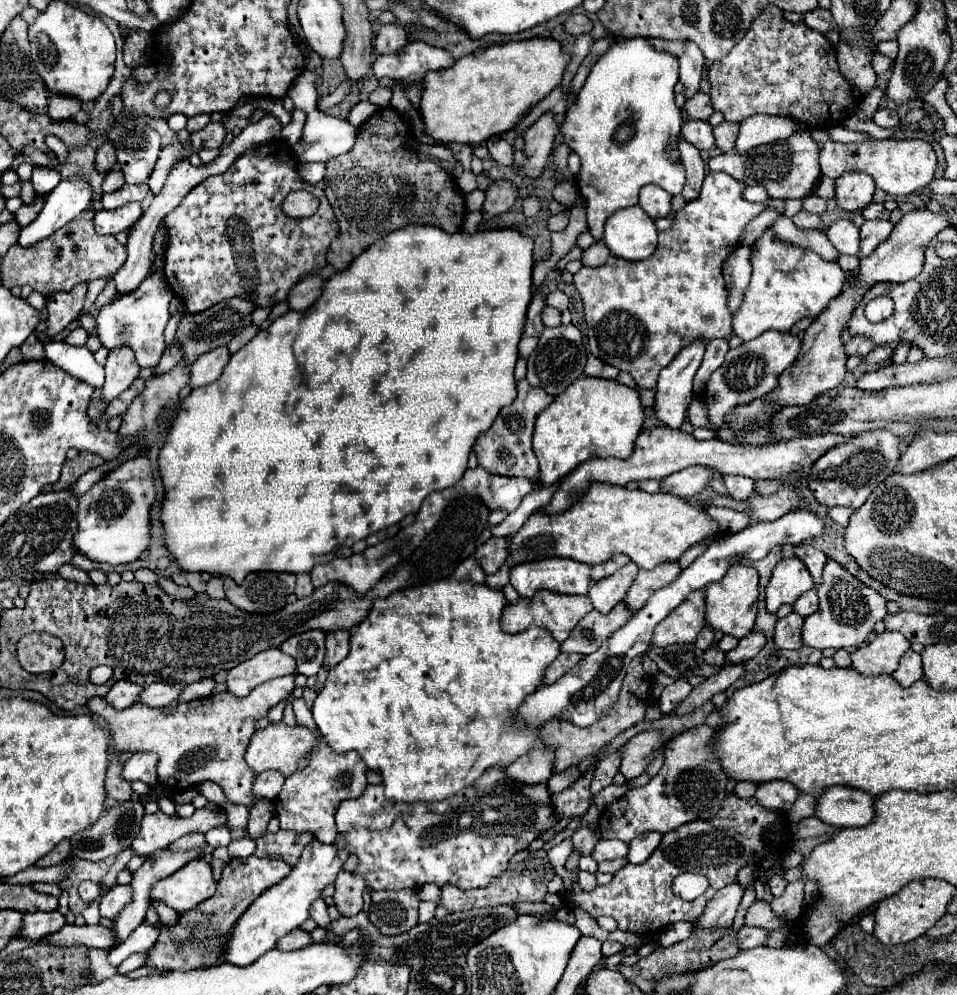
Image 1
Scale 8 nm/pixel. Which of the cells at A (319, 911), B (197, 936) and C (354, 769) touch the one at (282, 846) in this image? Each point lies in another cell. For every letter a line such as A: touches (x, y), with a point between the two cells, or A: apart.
A: apart
B: touches (273, 857)
C: touches (299, 831)

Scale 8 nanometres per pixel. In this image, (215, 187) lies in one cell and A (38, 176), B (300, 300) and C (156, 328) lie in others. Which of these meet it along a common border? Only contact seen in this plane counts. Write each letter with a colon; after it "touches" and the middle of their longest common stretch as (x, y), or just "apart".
A: apart
B: touches (294, 284)
C: touches (168, 283)

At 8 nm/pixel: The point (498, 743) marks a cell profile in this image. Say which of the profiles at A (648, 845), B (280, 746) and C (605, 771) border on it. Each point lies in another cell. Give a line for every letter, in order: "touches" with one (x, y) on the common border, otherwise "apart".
A: apart
B: touches (320, 734)
C: apart

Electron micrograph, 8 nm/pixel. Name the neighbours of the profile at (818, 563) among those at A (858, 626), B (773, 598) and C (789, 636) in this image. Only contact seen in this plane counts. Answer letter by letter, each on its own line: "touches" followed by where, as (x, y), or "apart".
A: touches (821, 572)
B: touches (807, 568)
C: apart

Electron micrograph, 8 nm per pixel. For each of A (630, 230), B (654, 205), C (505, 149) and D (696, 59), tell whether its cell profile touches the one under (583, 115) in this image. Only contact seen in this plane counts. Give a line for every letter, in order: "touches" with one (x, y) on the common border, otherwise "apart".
A: touches (612, 215)
B: touches (655, 185)
C: apart
D: touches (678, 68)

